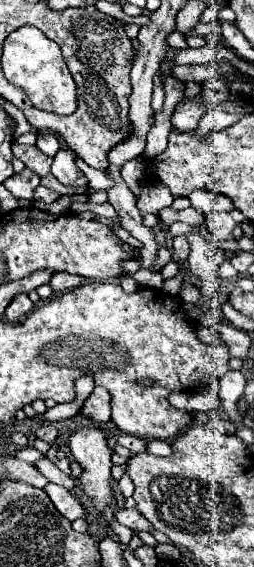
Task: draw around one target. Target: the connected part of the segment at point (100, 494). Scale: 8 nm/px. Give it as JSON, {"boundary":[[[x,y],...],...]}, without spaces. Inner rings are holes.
{"boundary":[[[86,425],[70,433],[68,447],[78,459],[84,473],[80,475],[80,485],[86,495],[94,501],[96,509],[104,513],[112,503],[112,449],[108,447],[106,433],[100,425]]]}

